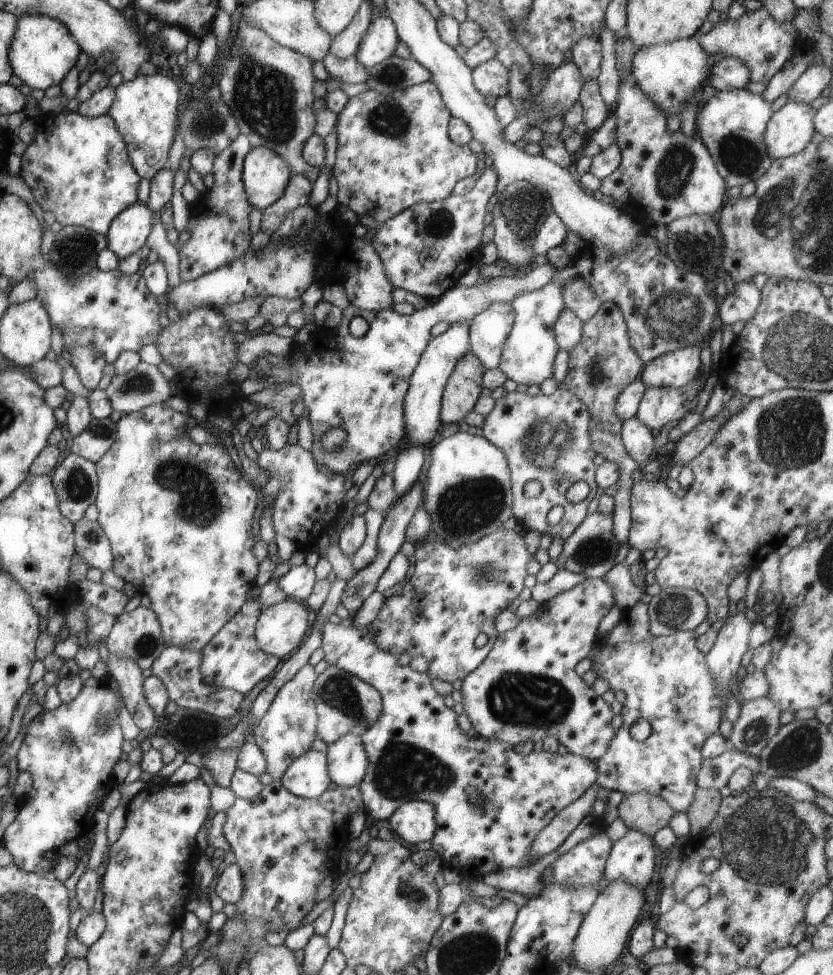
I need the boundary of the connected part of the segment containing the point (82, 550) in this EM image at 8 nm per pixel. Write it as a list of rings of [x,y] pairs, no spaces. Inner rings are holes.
[[[82,518],[74,524],[75,552],[82,557],[88,566],[96,567],[103,572],[113,568],[113,554],[110,540],[98,521]]]

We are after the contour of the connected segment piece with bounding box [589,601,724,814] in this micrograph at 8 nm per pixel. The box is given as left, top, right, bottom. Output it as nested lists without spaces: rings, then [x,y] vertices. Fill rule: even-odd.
[[[636,602],[632,608],[621,611],[622,618],[616,628],[612,628],[602,640],[596,642],[589,652],[592,663],[596,662],[594,672],[604,678],[613,691],[622,690],[626,694],[621,714],[623,722],[610,741],[606,754],[599,758],[597,784],[606,790],[619,790],[625,795],[646,792],[666,800],[676,814],[688,812],[694,800],[694,793],[699,787],[696,784],[703,756],[701,748],[706,739],[719,732],[724,716],[720,692],[716,688],[714,676],[708,668],[706,655],[697,647],[697,636],[694,630],[676,631],[666,636],[654,636],[650,632],[648,605]],[[645,718],[651,725],[651,734],[643,741],[636,741],[630,735],[630,726]]]

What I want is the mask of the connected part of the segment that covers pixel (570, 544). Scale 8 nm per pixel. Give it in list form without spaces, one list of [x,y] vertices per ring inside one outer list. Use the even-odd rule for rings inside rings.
[[[593,513],[586,516],[580,522],[580,526],[566,538],[562,552],[554,564],[556,564],[558,570],[584,574],[586,579],[604,578],[605,574],[614,566],[620,547],[620,542],[618,542],[618,538],[614,534],[614,513]]]

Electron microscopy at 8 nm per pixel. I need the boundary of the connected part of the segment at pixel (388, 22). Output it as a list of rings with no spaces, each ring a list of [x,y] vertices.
[[[386,15],[376,18],[371,22],[355,54],[358,64],[366,69],[376,66],[395,54],[400,40],[396,23],[391,18]]]

